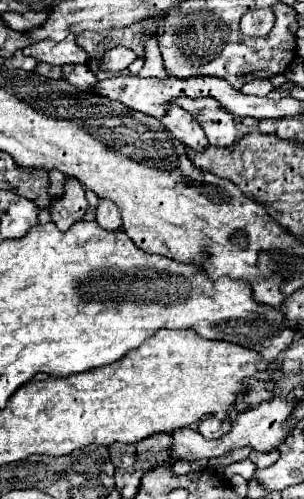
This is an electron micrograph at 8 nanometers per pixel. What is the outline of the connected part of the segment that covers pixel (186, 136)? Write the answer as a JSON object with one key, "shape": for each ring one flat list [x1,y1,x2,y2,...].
{"shape":[[178,105,170,107,168,115,166,115,166,119,162,119,162,123,176,139,180,139,192,151,204,151,208,147,208,139,206,139,202,127,182,107,178,107]]}

